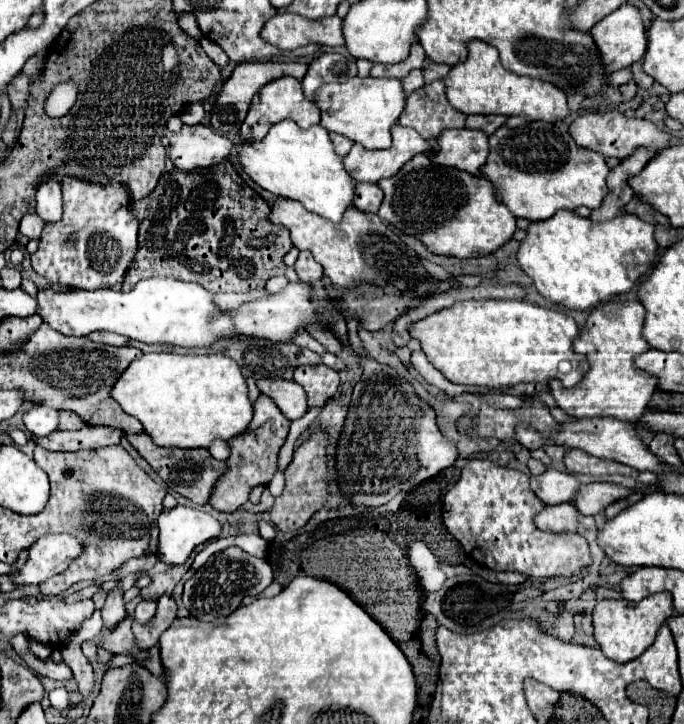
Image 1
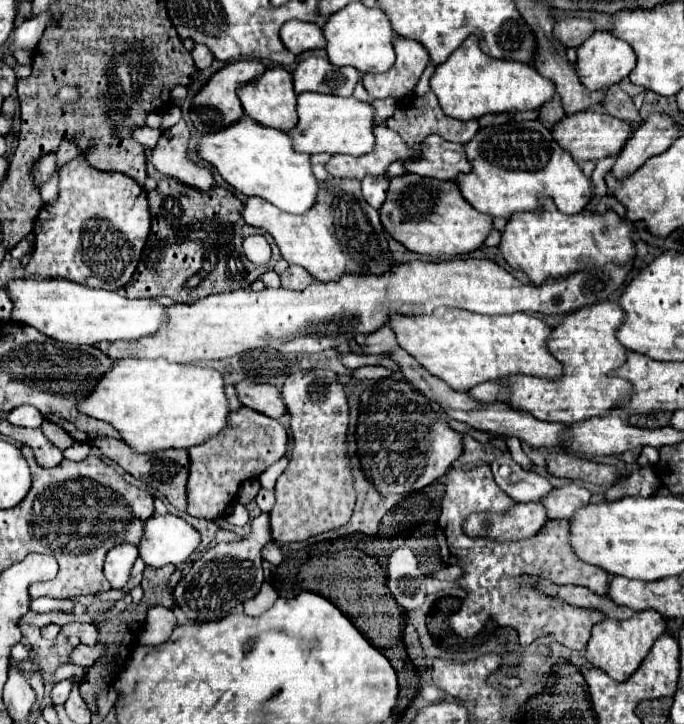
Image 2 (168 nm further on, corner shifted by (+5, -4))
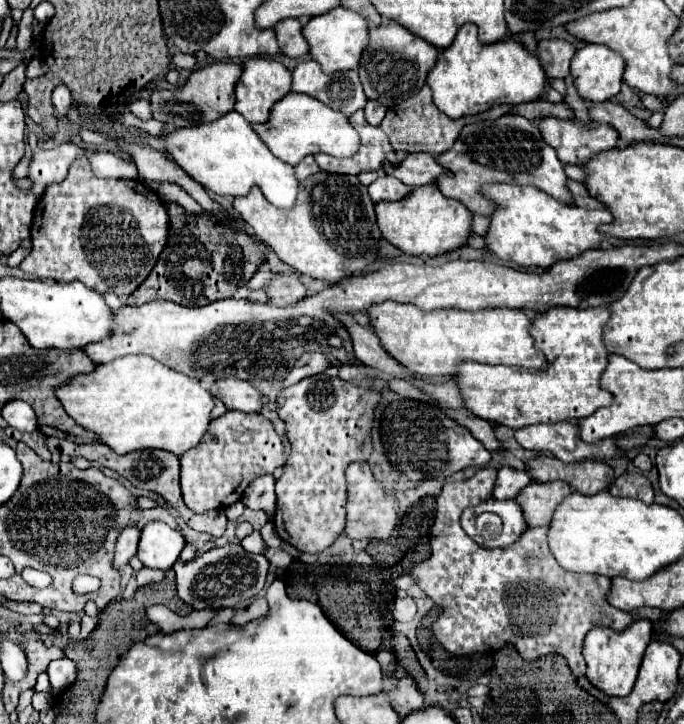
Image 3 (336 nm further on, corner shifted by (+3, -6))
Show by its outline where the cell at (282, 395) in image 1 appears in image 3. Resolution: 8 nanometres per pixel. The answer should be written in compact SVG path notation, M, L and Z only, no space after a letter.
M219 378L211 384L209 392L219 398L227 410L241 412L261 412L263 396L249 382L239 378Z

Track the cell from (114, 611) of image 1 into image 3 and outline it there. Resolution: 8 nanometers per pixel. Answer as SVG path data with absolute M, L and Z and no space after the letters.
M127 526L117 540L117 548L115 548L115 568L121 570L125 564L129 564L129 560L137 554L137 542L139 542L139 534L141 530L137 526Z

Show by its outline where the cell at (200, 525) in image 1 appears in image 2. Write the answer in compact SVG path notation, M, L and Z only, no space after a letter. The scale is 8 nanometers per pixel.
M157 514L147 520L139 556L151 568L183 564L201 544L201 534L175 514Z

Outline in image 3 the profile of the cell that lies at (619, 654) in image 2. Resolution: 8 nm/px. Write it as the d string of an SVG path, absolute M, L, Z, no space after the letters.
M637 620L621 634L609 628L593 628L585 636L585 644L583 644L589 682L595 688L599 688L605 696L627 696L633 690L641 666L641 658L651 640L653 640L653 624L649 620Z

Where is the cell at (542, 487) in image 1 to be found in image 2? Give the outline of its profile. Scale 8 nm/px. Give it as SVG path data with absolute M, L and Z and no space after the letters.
M509 452L493 460L491 470L499 488L517 502L541 502L553 490L549 478L531 470L523 470L519 464L515 464Z

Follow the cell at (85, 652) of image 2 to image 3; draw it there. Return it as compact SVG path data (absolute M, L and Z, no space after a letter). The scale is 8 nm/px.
M69 658L53 660L47 668L47 674L49 674L51 690L61 694L67 686L71 686L71 682L75 682L75 662Z

